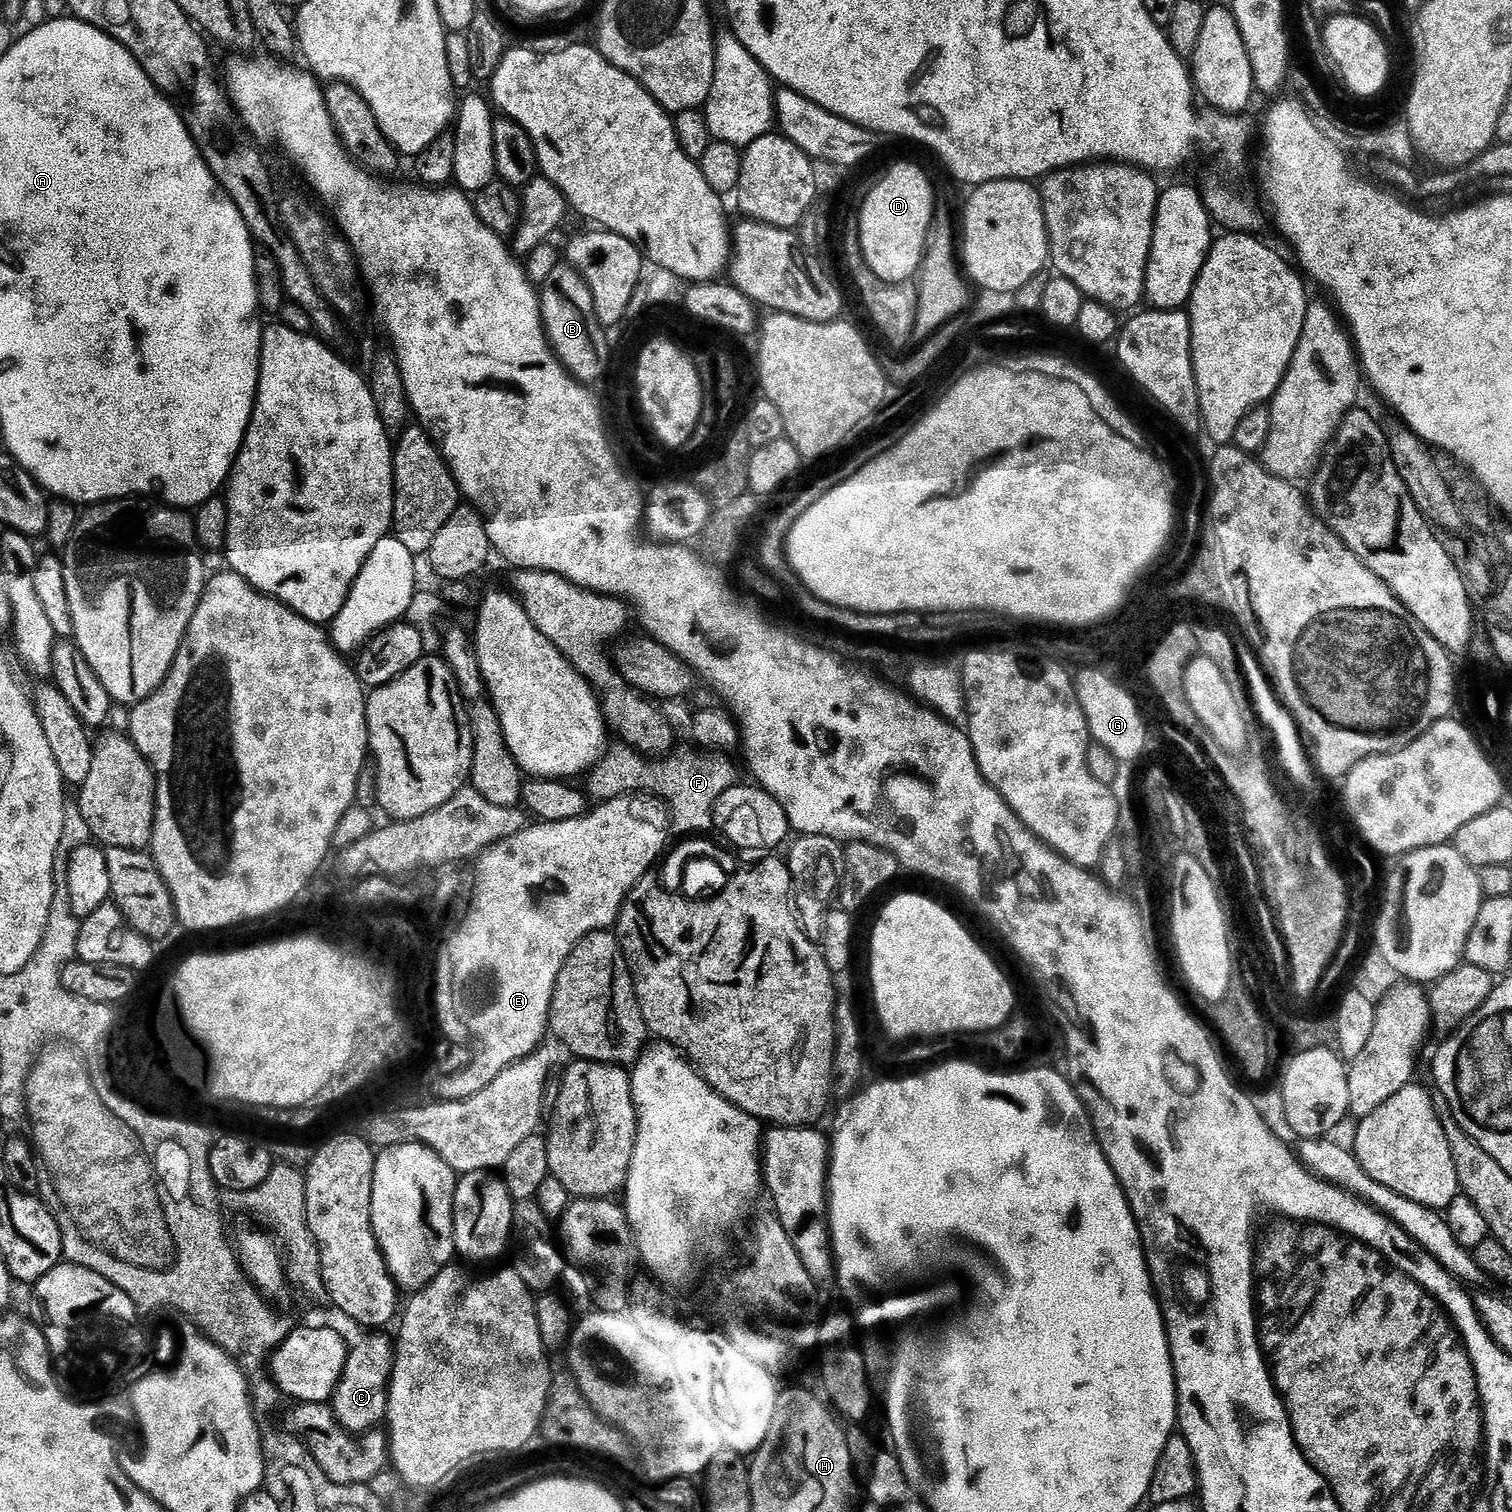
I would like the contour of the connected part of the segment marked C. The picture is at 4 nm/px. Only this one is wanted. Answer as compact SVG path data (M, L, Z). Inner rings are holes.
M366 1334L357 1344L353 1343L348 1349L346 1366L342 1370L342 1378L334 1390L330 1401L332 1413L336 1415L336 1421L343 1428L353 1434L363 1434L379 1429L385 1423L388 1414L388 1387L392 1381L392 1371L396 1361L396 1349L391 1339L387 1340L384 1334Z

